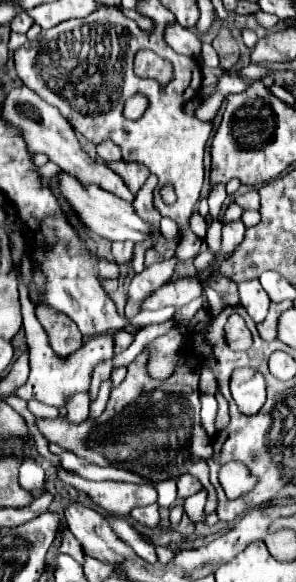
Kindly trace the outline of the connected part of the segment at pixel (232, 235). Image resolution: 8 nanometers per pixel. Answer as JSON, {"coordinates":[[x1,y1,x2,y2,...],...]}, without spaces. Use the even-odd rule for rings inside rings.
{"coordinates":[[242,221,224,223,224,225,222,225,222,249,220,249,218,257,224,259,226,255,230,255,230,251,236,249,238,241,244,239,244,233,246,233,246,227,244,227]]}

